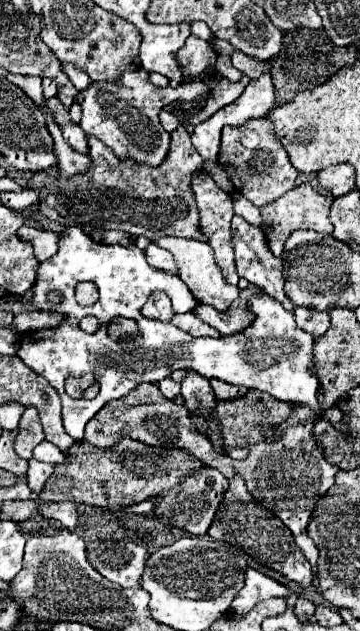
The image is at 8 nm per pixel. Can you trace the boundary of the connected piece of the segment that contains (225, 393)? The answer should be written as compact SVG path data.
M211 379L209 385L213 387L217 401L231 401L231 399L247 395L247 391L249 391L247 387L235 387L235 385L229 385L225 381L217 381L217 379Z

